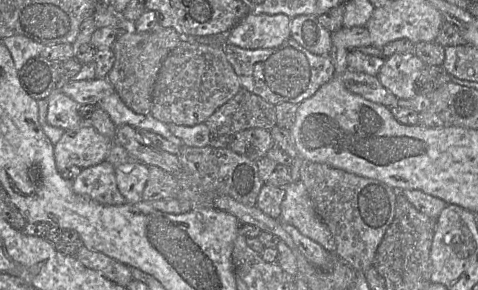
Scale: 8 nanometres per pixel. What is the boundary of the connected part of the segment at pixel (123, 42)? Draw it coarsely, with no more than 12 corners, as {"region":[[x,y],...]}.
{"region":[[130,24],[107,79],[128,108],[151,114],[160,67],[184,37]]}

